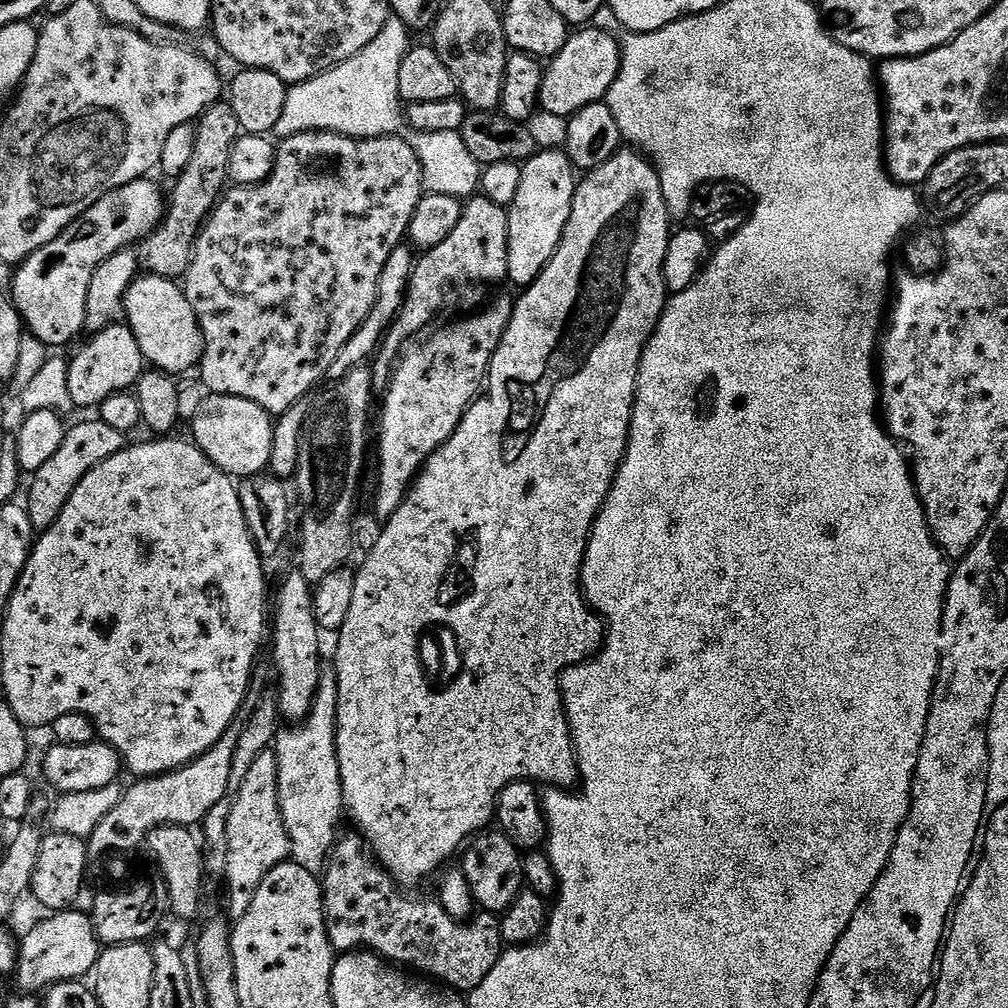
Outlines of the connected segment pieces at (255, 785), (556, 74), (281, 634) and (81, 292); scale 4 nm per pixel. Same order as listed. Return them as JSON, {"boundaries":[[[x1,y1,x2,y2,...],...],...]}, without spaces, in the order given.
{"boundaries":[[[275,751,258,754,258,759,254,761,254,766,250,766,234,797,228,826,229,860,226,881,228,880,227,915,237,921,242,918,242,914,246,914,246,910,250,910,252,893,262,878,266,878,274,866,285,863,292,850,278,798,278,762]],[[584,26,573,31,560,53,547,61,540,87,539,107,543,111,570,117,586,106,601,103,607,97,620,69,621,41,594,27]],[[299,570,292,573,280,584,280,593,274,596,274,624,276,629,270,632,270,648,276,659,276,668,280,671,280,714,285,721,299,722,304,720,314,706,314,698,318,694,320,677,320,639,322,633,312,609,313,585]],[[152,178,130,182,94,202,54,242,42,246,21,260,10,285,10,299,16,305,23,327,30,336,55,350,85,331,84,299,92,272,115,252,131,249,151,235,164,217,160,188]]]}

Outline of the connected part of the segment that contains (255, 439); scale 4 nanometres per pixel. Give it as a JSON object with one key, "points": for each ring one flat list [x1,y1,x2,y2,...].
{"points":[[209,393,200,401,192,418,192,437,196,447,228,476,236,480,261,475,272,461,273,419,257,403,232,395]]}

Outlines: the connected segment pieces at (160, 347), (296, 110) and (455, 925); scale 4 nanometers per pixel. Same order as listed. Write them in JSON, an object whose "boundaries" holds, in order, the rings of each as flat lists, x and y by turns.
{"boundaries":[[[140,274,124,295,123,315,128,329,138,338,145,361,153,369,177,374,195,365,202,355,200,324,190,302,186,302,183,287,175,279]],[[389,15,388,21,382,26,378,38,366,46,354,58,342,62,336,68,301,84,291,85,287,89,285,106,274,132,277,137,297,136,300,132,336,132,340,136,351,136,357,140,369,140,379,136,390,136,399,133,405,127,406,120,402,115,402,99,399,94,399,67,407,55,410,41,410,29,397,16]],[[420,898,420,912,424,912,424,924,420,924,420,932,416,932,420,940,416,940,416,948,412,948,416,960,406,960,402,966,464,994,480,986,504,951,497,915,482,912,467,922,454,920,446,914,439,901,431,902,428,898]]]}

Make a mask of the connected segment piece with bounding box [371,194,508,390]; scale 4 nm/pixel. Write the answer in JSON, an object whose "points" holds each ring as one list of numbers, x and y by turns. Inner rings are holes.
{"points":[[477,194,463,205,457,226,447,234,445,240,425,251,415,261,404,304,374,356,371,365,373,385,380,390,387,388,402,349,413,338,431,329,443,312,452,312,455,308,471,309,471,304,476,300,476,288,483,284,505,283,507,280,508,208,496,205,483,194]]}

